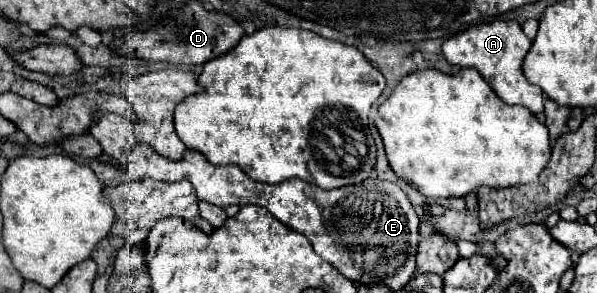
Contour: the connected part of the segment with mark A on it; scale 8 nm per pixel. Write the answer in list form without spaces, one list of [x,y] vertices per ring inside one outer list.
[[[496,19],[490,23],[472,25],[466,31],[450,37],[442,45],[442,51],[450,65],[478,69],[504,103],[524,105],[534,115],[538,115],[544,111],[544,93],[542,93],[542,89],[538,89],[538,85],[532,85],[530,81],[526,81],[524,71],[522,71],[522,61],[524,61],[526,53],[530,51],[530,47],[532,47],[532,41],[524,35],[518,21]]]

